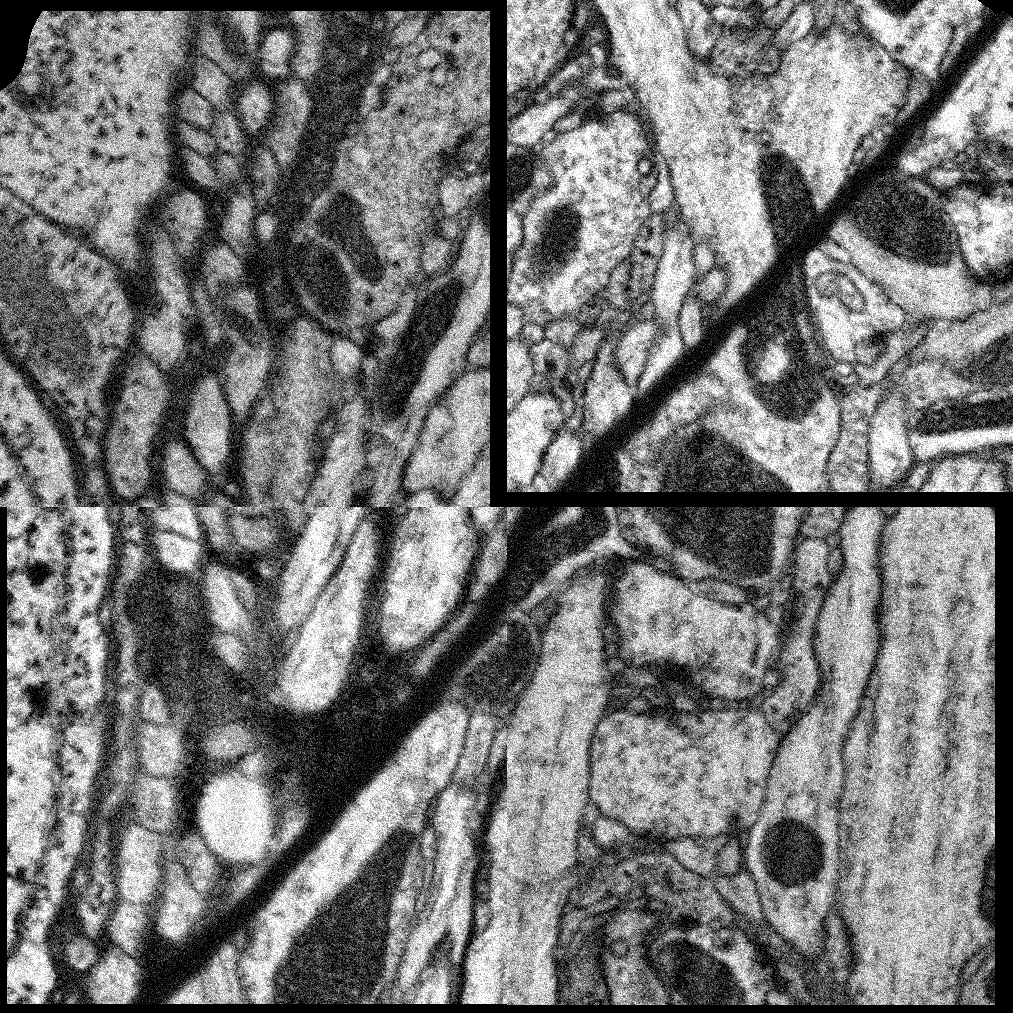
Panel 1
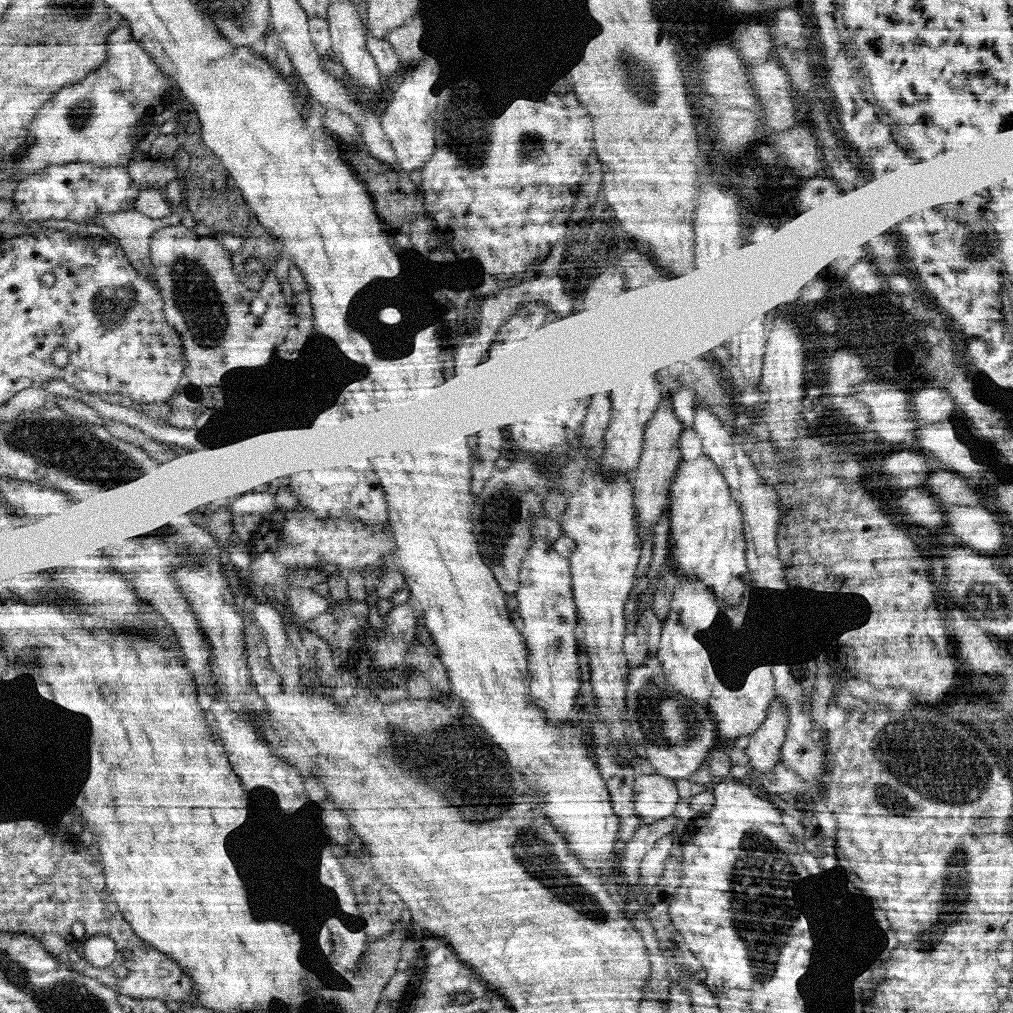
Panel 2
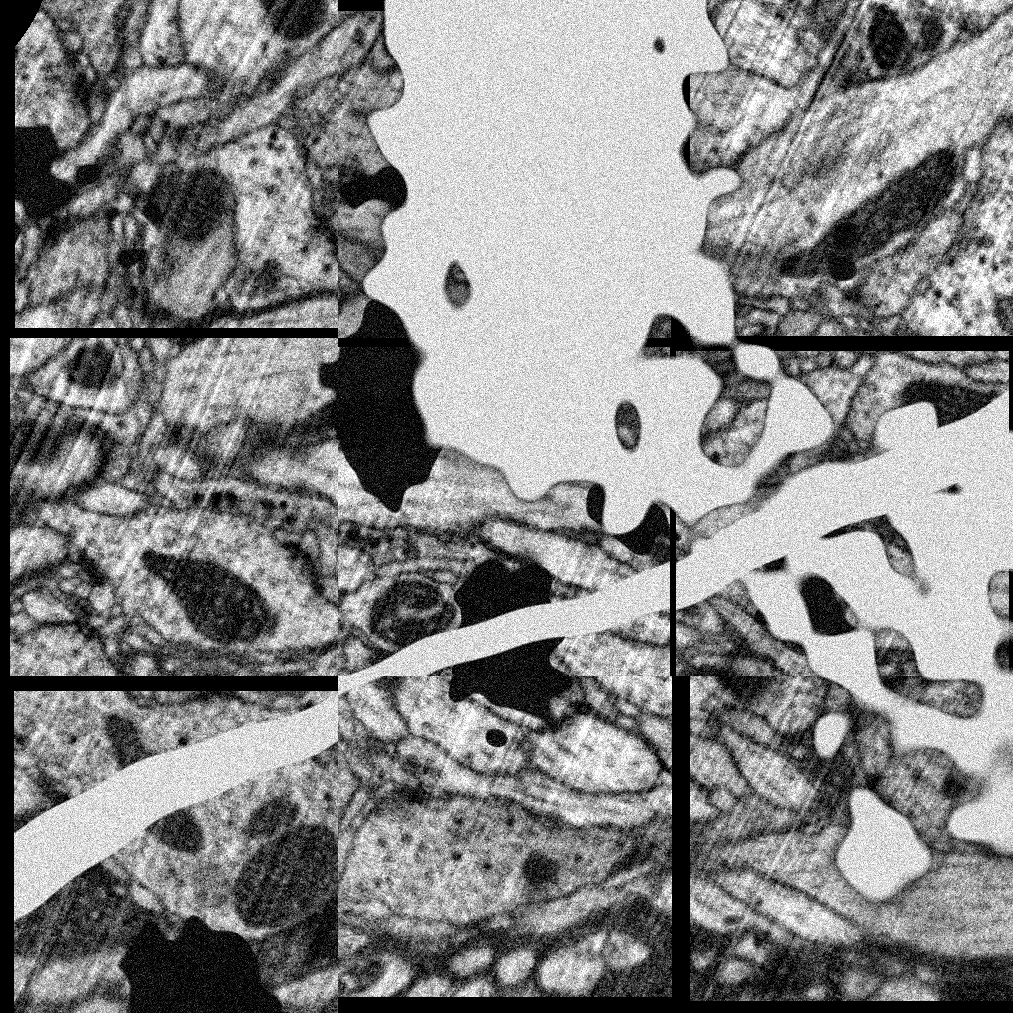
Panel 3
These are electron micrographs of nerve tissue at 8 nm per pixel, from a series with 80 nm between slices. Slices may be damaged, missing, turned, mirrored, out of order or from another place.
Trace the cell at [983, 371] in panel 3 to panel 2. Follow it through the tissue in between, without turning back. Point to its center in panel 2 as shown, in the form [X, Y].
[133, 230]

